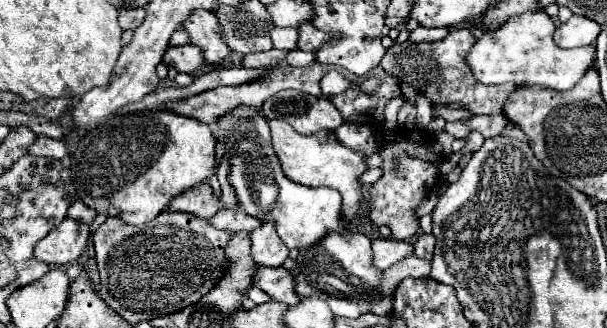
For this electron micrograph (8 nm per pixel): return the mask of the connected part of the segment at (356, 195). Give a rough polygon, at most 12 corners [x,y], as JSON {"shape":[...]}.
{"shape":[[269,121],[283,173],[343,197],[341,217],[361,217],[367,157],[333,131],[299,135]]}

